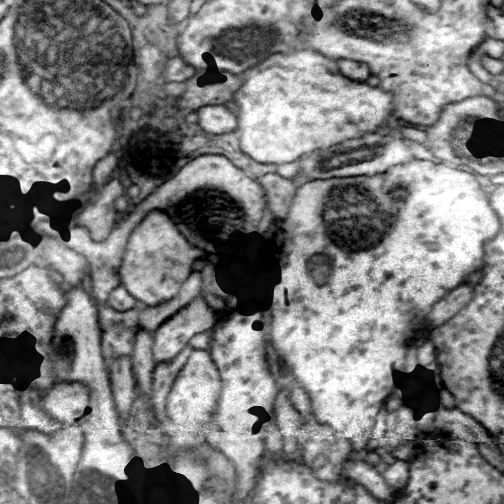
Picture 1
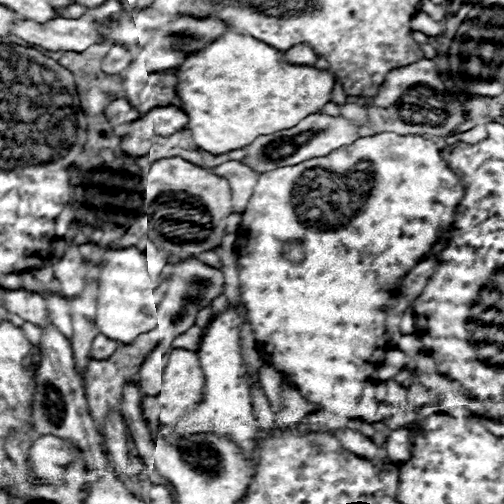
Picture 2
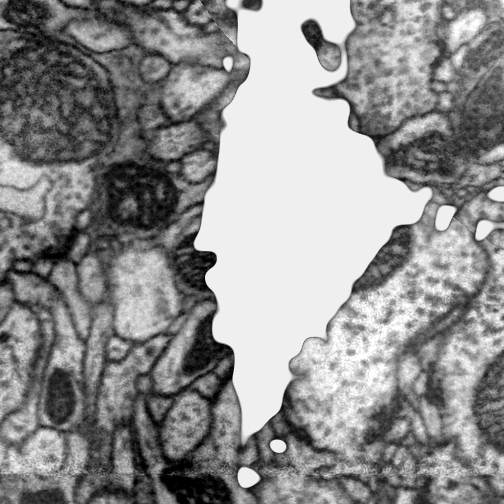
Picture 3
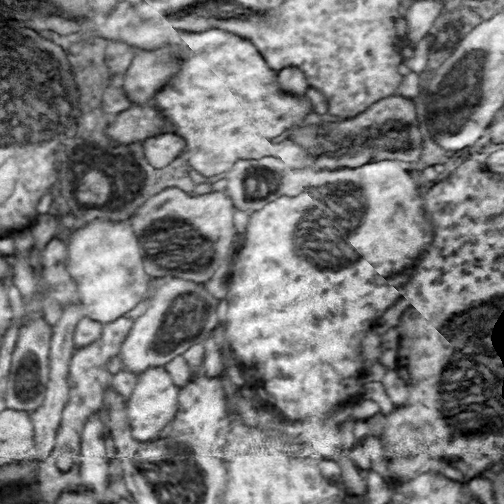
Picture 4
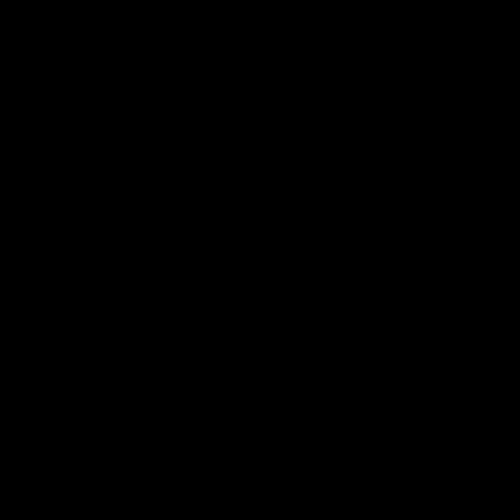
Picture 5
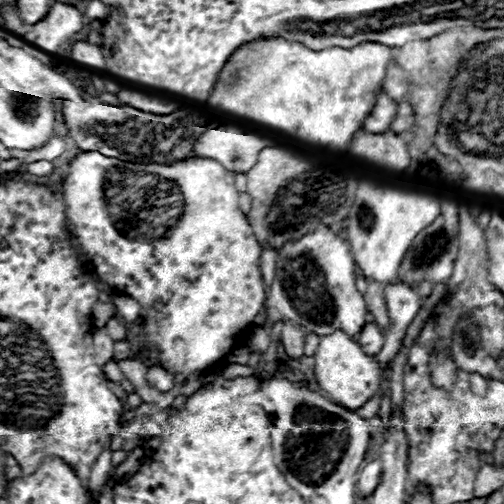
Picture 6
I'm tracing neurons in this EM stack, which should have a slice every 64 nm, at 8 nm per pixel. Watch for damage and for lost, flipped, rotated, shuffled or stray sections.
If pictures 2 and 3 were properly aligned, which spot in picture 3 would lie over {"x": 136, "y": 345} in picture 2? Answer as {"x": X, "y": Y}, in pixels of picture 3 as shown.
{"x": 150, "y": 348}

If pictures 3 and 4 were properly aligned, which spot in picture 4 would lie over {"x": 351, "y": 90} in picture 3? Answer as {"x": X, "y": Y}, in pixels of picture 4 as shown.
{"x": 320, "y": 71}

